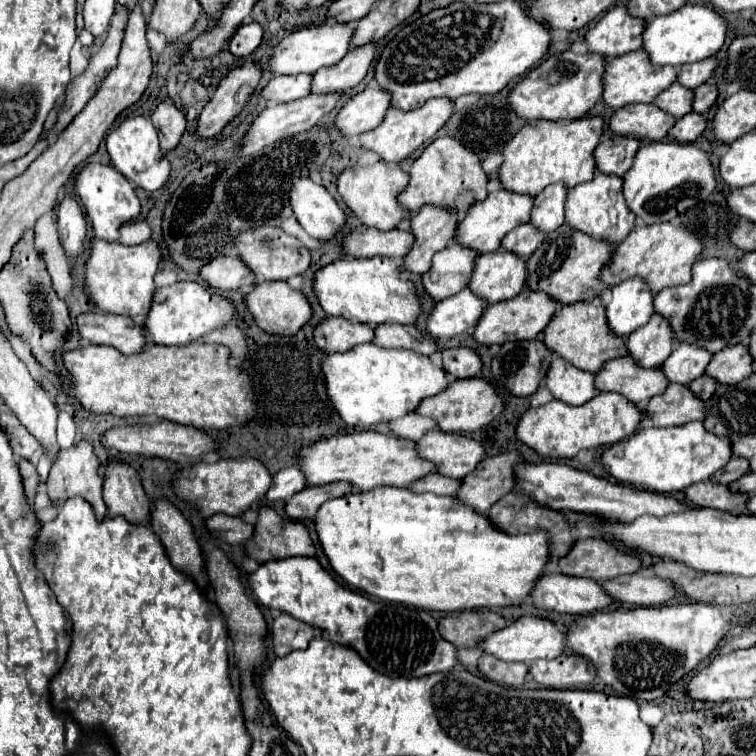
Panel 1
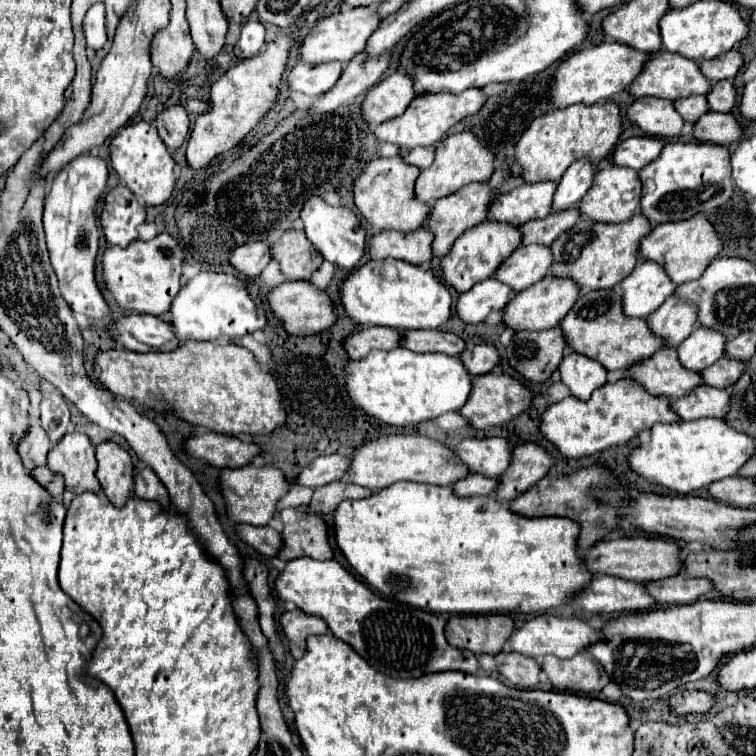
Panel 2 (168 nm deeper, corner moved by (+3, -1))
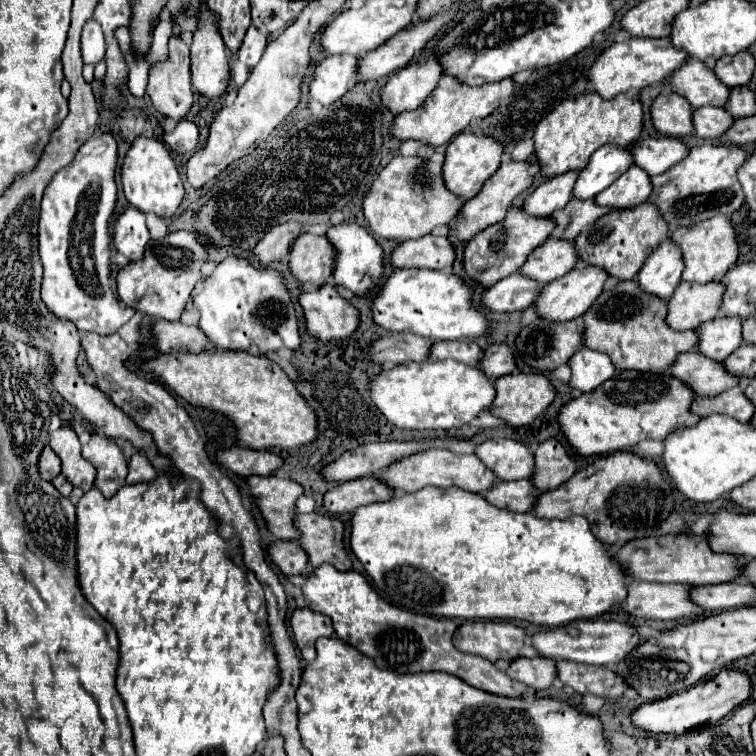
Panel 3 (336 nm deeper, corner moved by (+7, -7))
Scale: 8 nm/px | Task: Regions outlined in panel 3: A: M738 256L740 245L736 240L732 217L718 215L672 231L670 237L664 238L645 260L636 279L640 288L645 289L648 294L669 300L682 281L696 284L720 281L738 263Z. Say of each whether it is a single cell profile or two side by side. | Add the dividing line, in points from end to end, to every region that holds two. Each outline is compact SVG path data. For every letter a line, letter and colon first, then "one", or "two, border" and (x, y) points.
A: two, border (669, 237), (682, 252), (684, 264), (681, 275), (682, 280)

